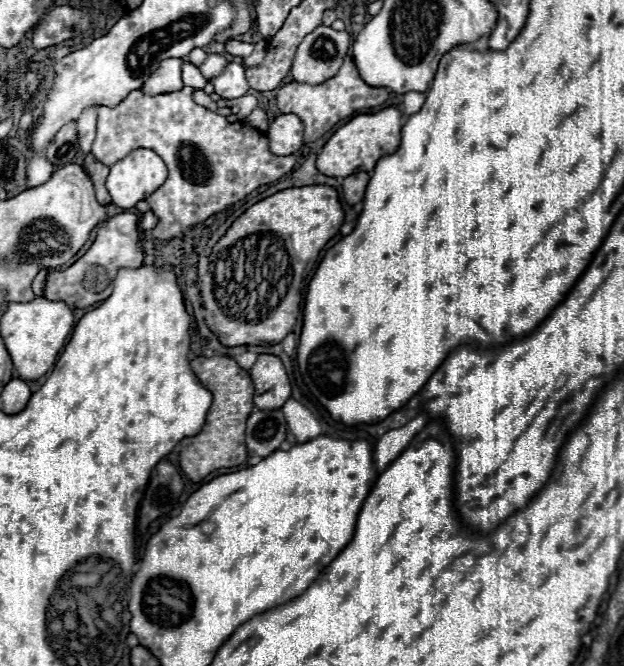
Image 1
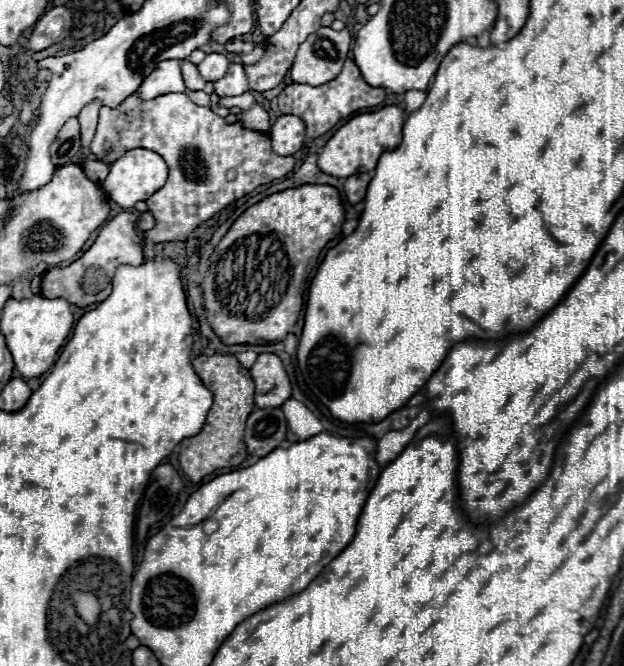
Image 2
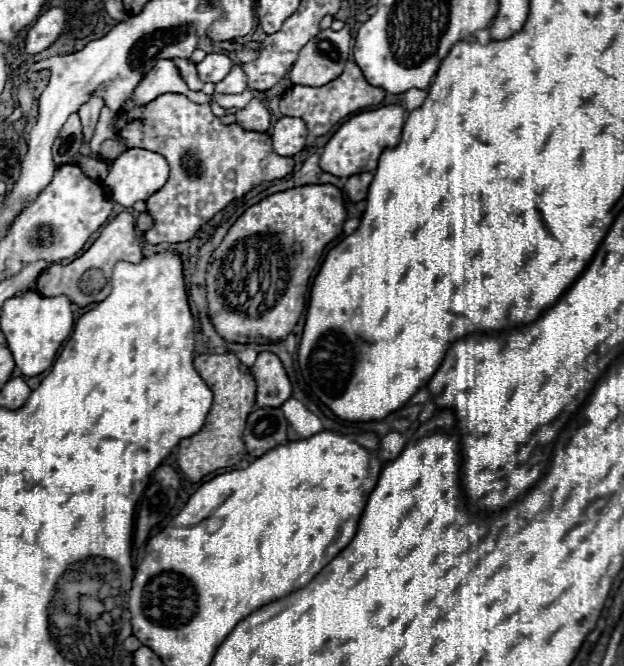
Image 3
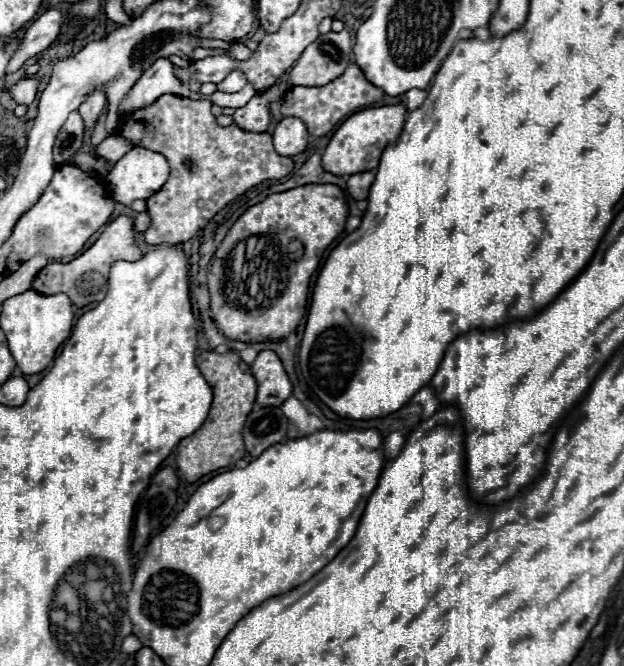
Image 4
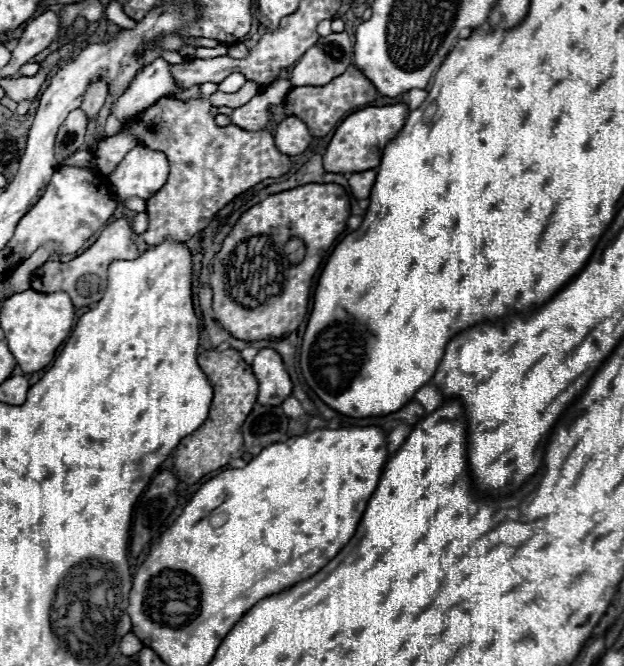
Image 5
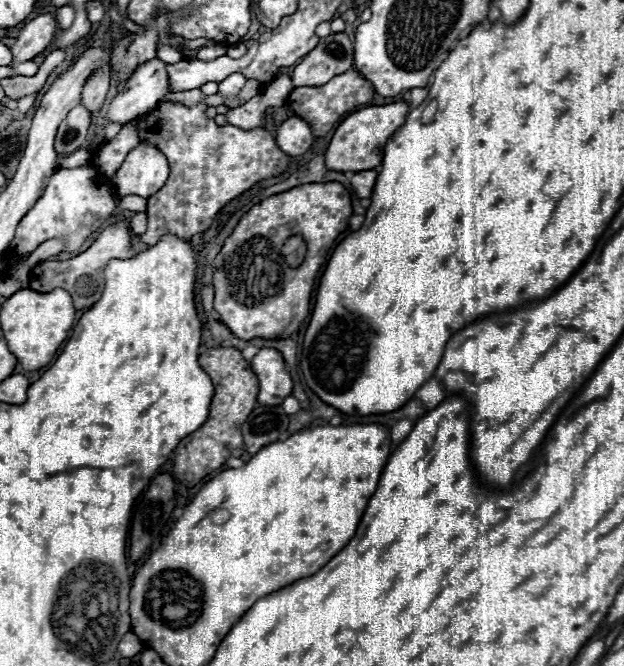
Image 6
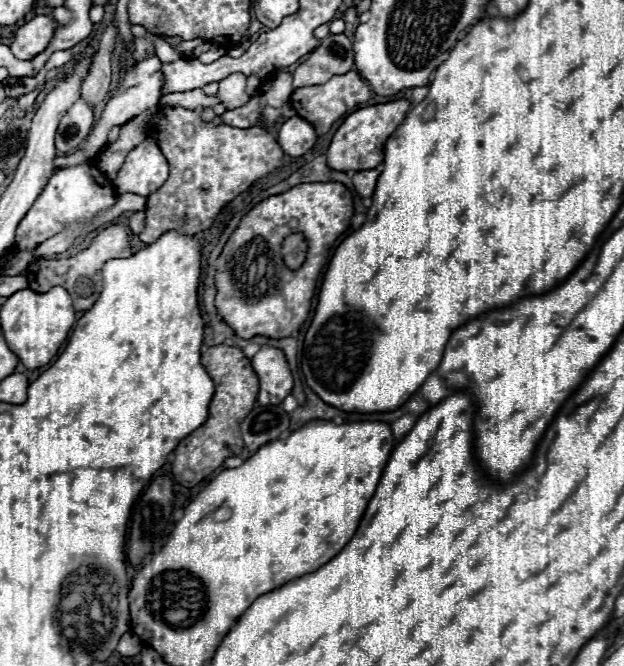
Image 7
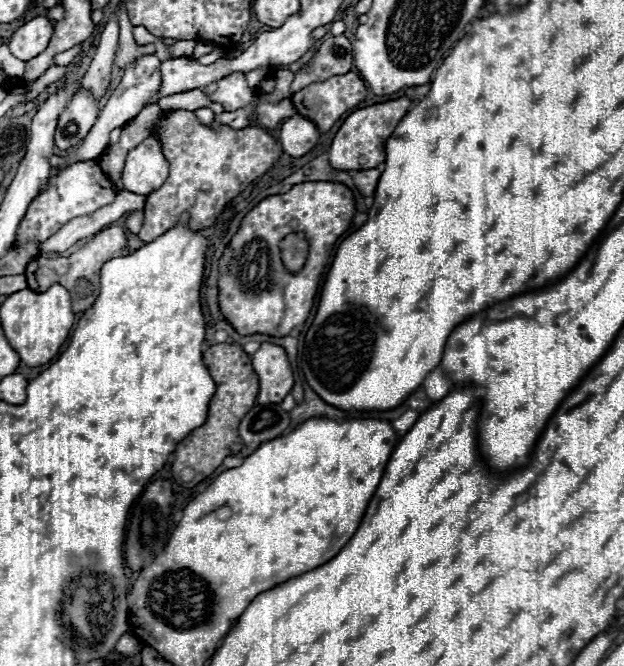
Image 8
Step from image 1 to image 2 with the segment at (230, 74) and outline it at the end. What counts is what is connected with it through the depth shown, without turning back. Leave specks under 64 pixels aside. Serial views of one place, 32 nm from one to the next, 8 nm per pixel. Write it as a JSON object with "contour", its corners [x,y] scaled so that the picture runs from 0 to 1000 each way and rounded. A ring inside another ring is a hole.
{"contour":[[[372,96],[362,108],[362,114],[349,123],[343,123],[346,129],[346,141],[349,144],[381,144],[388,138],[397,135],[397,120],[391,111],[388,96]]]}

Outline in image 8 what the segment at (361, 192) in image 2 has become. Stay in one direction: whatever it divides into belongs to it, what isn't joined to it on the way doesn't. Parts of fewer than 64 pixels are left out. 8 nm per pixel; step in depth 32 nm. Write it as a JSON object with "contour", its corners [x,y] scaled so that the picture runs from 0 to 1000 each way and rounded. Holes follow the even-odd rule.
{"contour":[[[596,252],[596,255],[577,255],[567,261],[567,273],[574,279],[574,285],[580,288],[580,294],[599,294],[606,267],[609,267],[609,252]]]}

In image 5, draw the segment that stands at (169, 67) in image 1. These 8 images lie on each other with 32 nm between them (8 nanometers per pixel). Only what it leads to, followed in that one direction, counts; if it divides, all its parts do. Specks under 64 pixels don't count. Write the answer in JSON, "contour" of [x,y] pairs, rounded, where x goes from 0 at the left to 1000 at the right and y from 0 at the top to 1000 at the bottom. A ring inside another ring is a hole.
{"contour":[[[260,87],[231,99],[205,126],[202,138],[186,147],[186,156],[179,156],[176,171],[199,186],[202,180],[212,180],[218,171],[247,159],[256,147],[288,138],[288,132],[282,132],[272,114],[269,99],[272,96]]]}

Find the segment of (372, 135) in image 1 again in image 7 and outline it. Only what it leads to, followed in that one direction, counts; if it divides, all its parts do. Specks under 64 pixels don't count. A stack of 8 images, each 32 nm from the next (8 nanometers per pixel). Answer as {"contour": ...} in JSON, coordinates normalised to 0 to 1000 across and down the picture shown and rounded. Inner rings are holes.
{"contour":[[[644,147],[635,153],[603,156],[603,159],[590,159],[590,162],[577,162],[574,168],[564,168],[532,207],[532,216],[526,222],[526,249],[535,255],[558,258],[558,255],[593,255],[612,246],[615,216],[638,192],[638,186],[644,186],[654,165],[657,165],[657,153]]]}

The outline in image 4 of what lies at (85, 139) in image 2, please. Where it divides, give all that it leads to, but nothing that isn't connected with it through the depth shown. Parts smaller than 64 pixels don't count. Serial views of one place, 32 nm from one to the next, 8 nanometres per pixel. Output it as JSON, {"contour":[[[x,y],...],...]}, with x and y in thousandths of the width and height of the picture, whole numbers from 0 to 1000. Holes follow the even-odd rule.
{"contour":[[[151,132],[138,141],[138,150],[128,156],[128,168],[131,168],[131,177],[135,177],[135,186],[138,186],[138,201],[147,201],[151,195],[151,186],[163,168],[170,156],[170,141],[163,132]]]}

